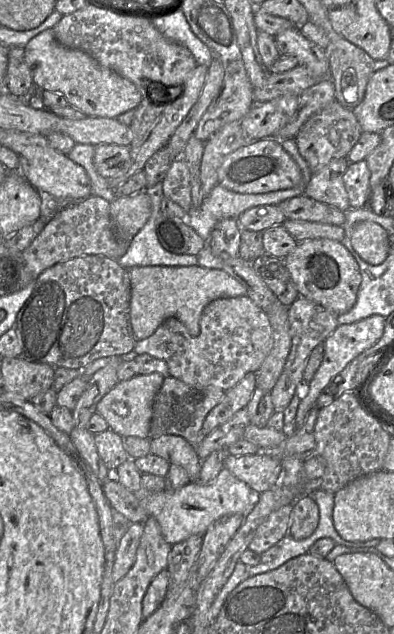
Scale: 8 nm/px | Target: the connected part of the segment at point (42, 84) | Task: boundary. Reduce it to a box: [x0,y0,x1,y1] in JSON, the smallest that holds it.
[24,29,142,118]

